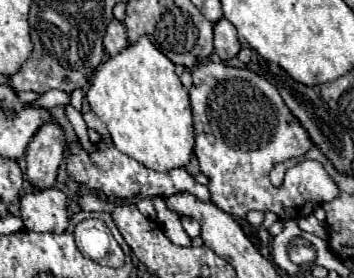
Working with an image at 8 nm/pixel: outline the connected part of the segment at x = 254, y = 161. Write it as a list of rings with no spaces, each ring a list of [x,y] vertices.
[[[208,61],[197,66],[191,71],[191,75],[193,84],[190,87],[190,103],[196,135],[194,153],[200,161],[200,171],[210,179],[208,191],[212,203],[232,217],[246,217],[250,211],[272,211],[278,215],[278,219],[292,219],[294,215],[290,215],[284,209],[284,203],[280,203],[268,175],[274,165],[298,155],[302,157],[312,147],[306,127],[290,113],[290,109],[286,109],[278,89],[247,67],[230,67],[223,62]]]

